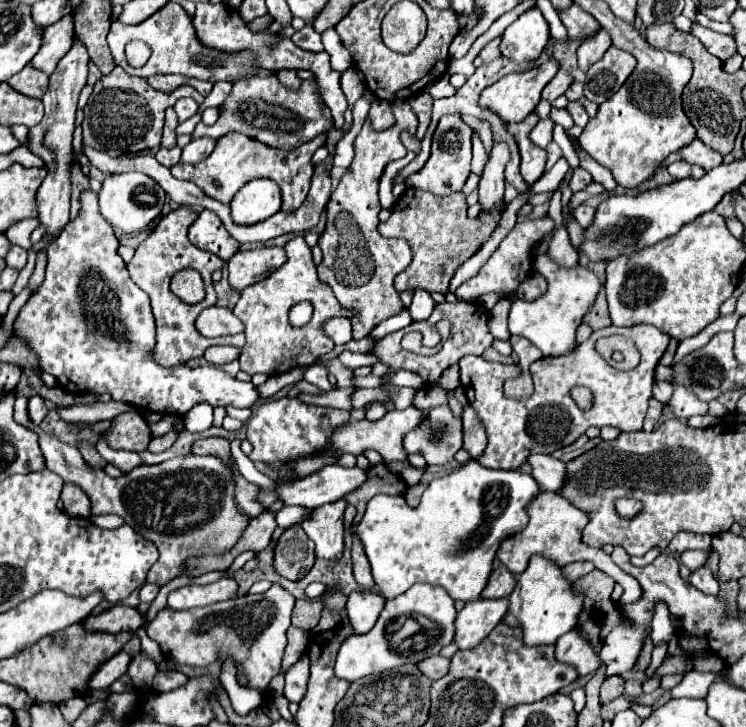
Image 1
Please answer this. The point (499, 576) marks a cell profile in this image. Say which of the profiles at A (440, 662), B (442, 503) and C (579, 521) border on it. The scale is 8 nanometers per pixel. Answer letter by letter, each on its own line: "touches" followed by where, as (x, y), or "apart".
A: apart
B: touches (486, 585)
C: touches (508, 569)

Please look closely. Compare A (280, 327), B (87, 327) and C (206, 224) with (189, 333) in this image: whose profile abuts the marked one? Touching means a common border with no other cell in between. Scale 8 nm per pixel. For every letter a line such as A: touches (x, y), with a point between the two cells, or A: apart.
A: touches (245, 339)
B: touches (153, 322)
C: touches (199, 246)

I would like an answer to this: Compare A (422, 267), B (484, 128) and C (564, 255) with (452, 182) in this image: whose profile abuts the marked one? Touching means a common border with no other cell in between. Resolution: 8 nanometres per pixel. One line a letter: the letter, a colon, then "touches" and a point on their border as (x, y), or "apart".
A: touches (432, 192)
B: touches (466, 122)
C: apart

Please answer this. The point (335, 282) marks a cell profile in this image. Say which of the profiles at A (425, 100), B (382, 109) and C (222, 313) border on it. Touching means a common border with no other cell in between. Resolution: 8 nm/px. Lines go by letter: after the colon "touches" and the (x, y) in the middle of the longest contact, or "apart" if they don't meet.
A: touches (413, 115)
B: touches (386, 129)
C: apart

